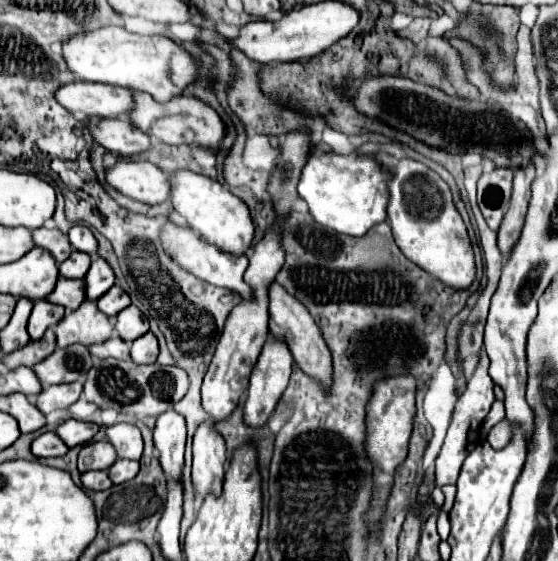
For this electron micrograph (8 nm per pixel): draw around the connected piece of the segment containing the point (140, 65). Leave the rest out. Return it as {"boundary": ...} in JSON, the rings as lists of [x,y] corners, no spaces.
{"boundary":[[[107,26],[69,38],[63,44],[63,56],[79,80],[147,92],[157,102],[167,102],[183,94],[183,90],[197,80],[201,68],[201,62],[175,40],[159,34],[133,34],[119,26]]]}

